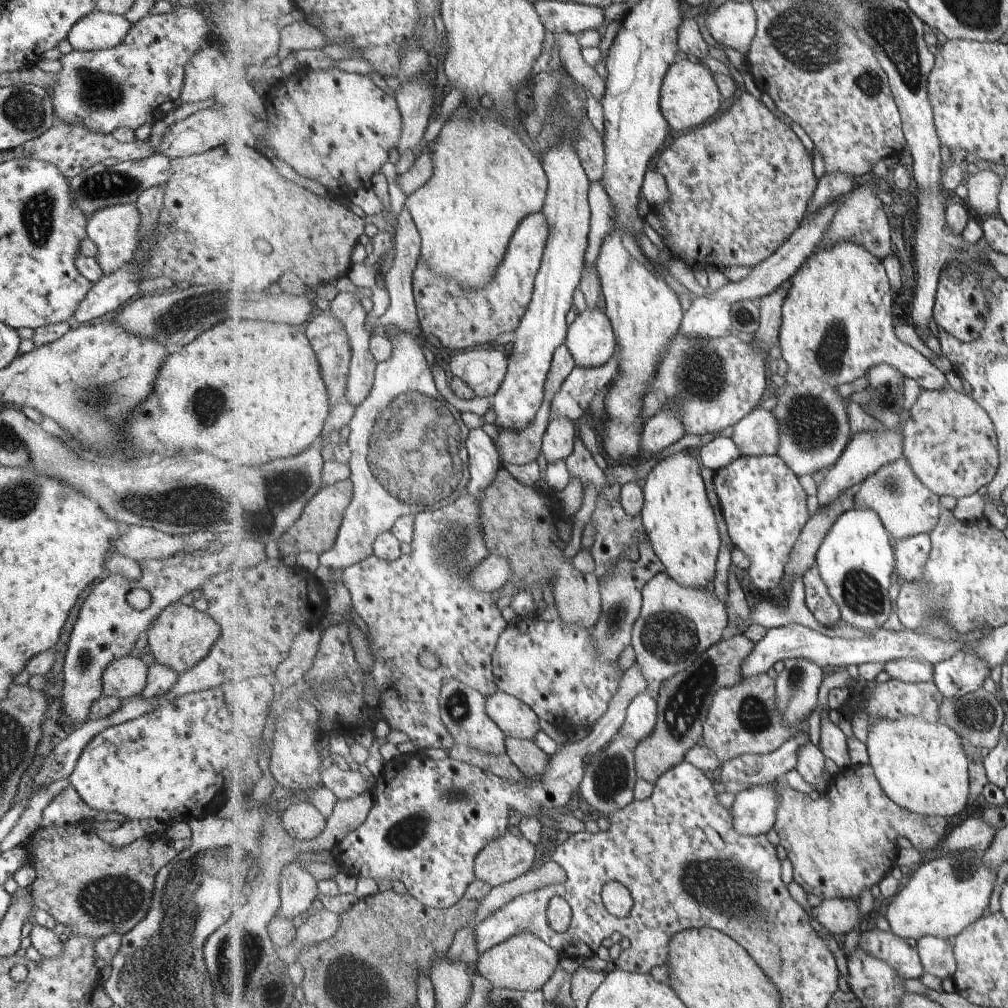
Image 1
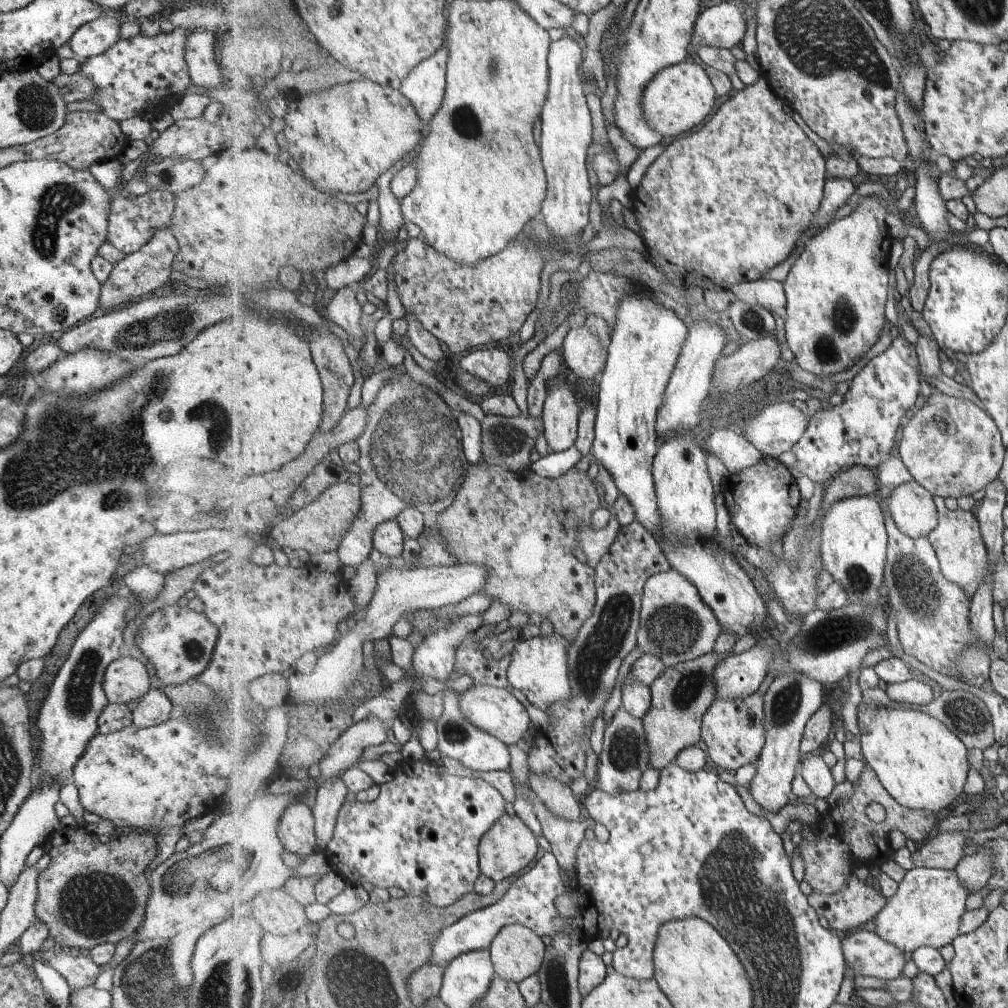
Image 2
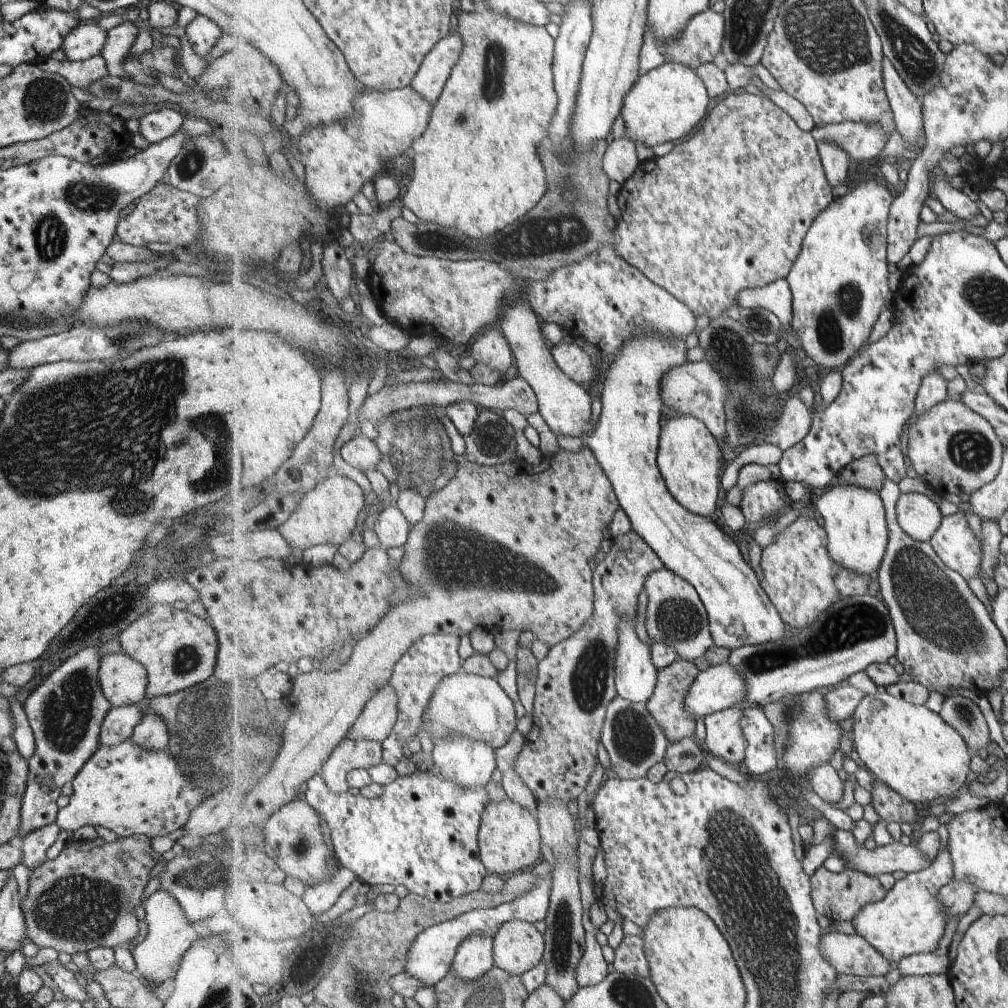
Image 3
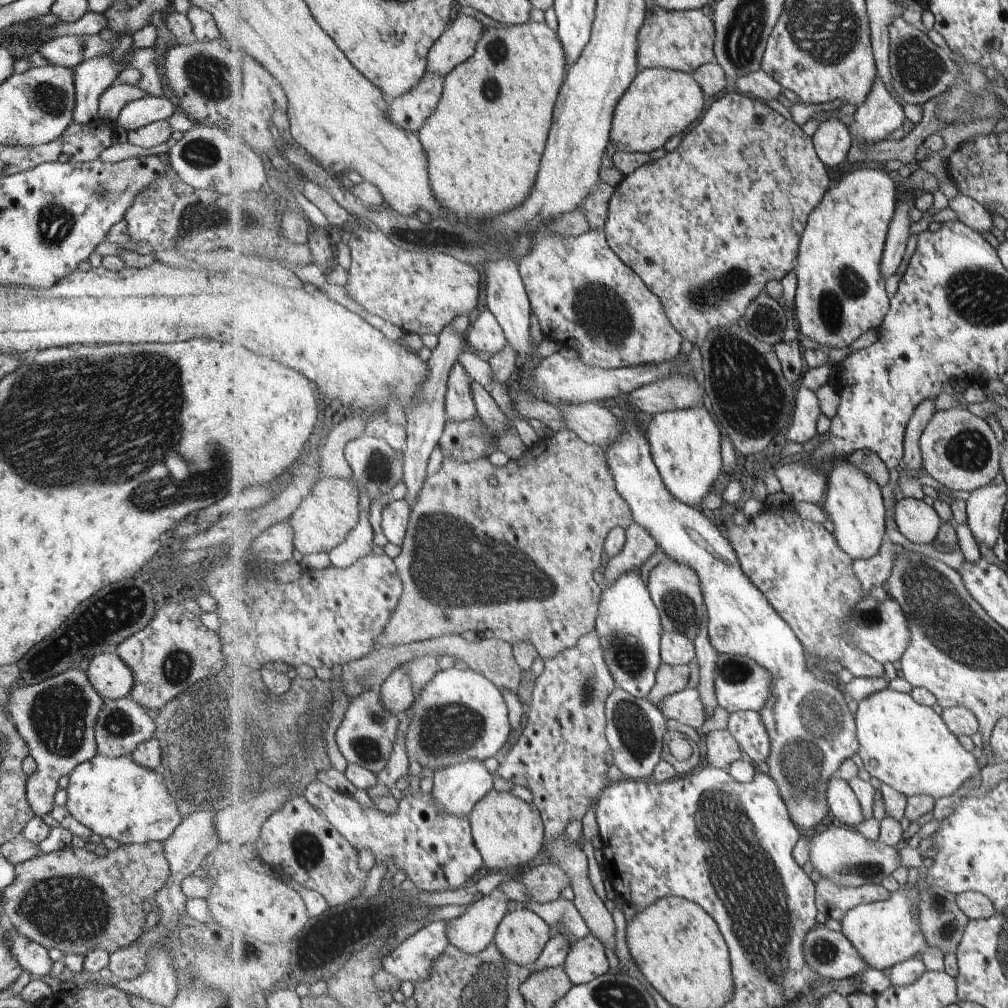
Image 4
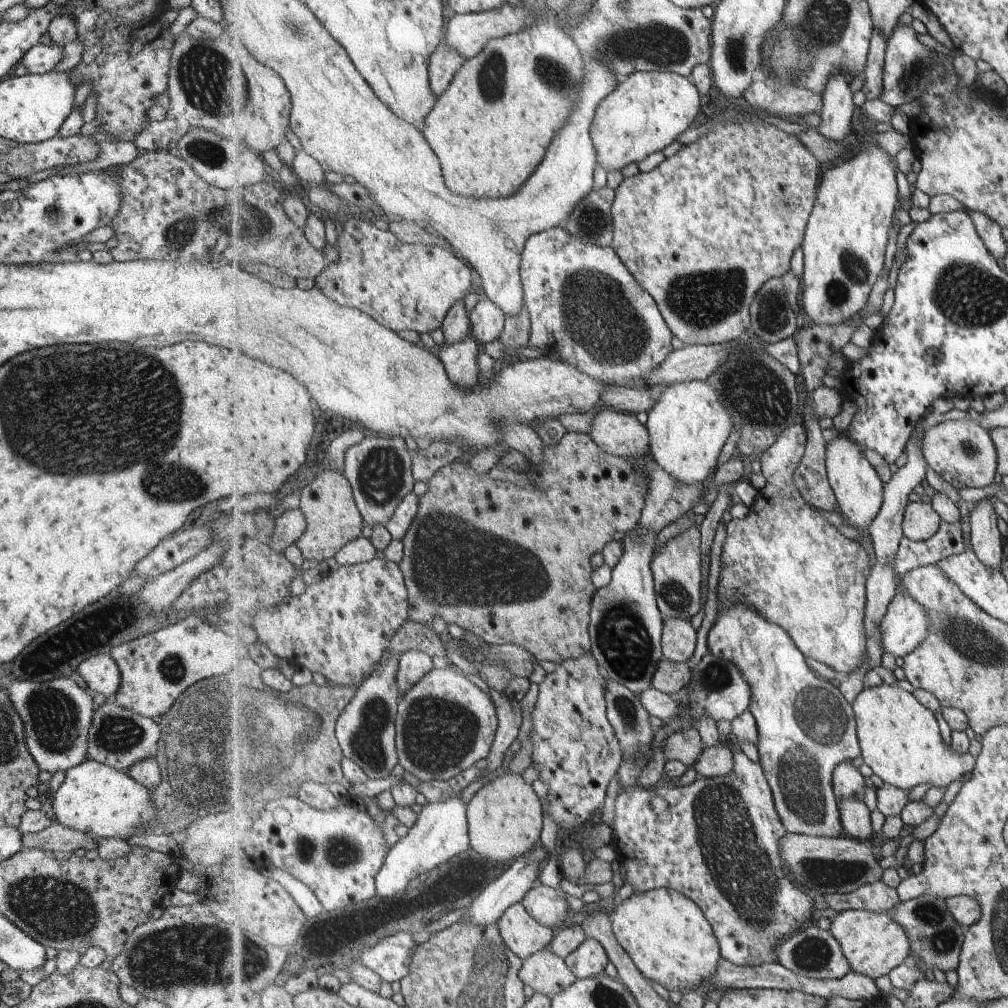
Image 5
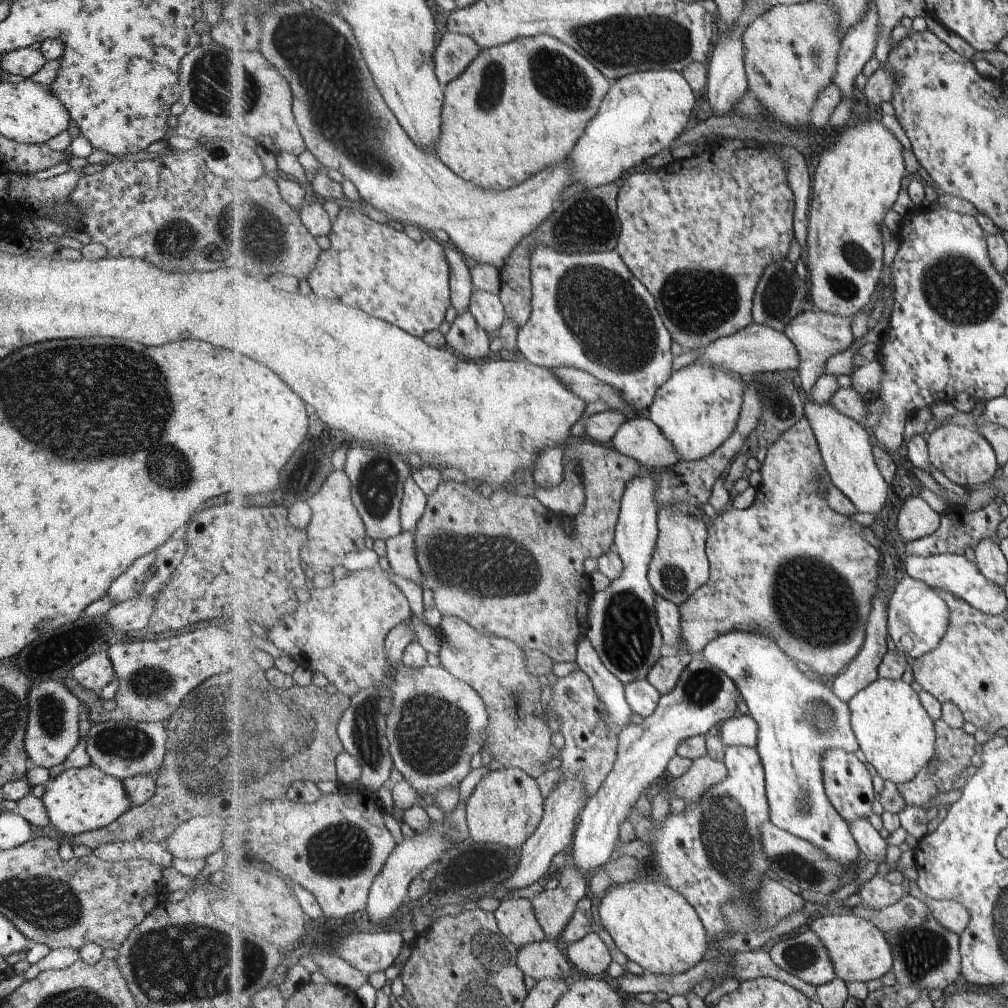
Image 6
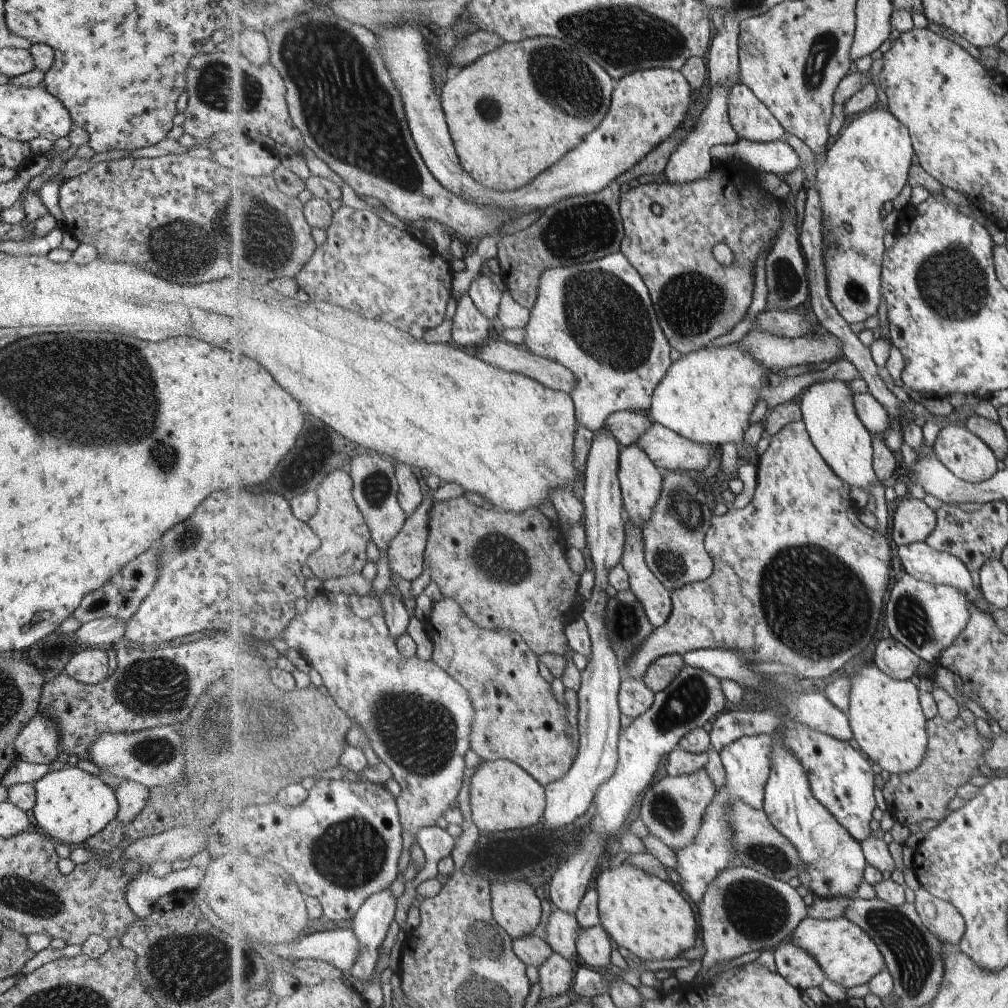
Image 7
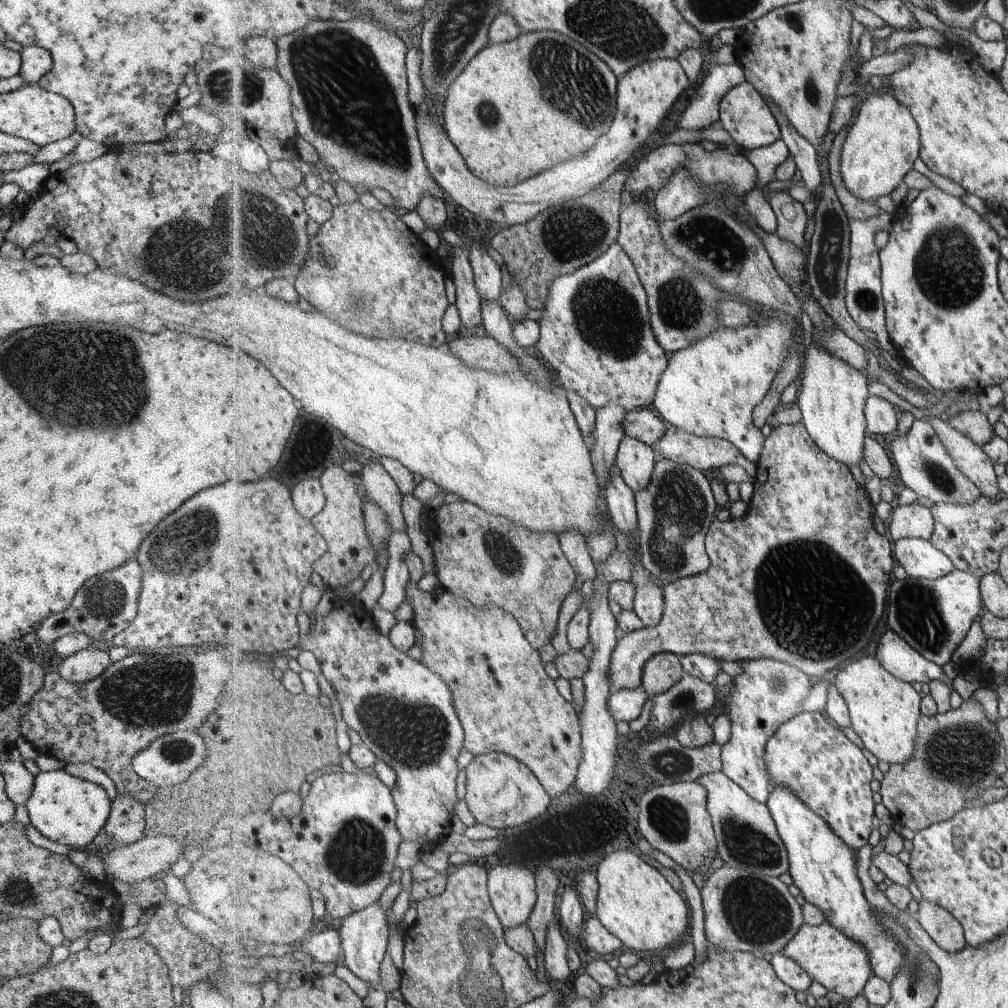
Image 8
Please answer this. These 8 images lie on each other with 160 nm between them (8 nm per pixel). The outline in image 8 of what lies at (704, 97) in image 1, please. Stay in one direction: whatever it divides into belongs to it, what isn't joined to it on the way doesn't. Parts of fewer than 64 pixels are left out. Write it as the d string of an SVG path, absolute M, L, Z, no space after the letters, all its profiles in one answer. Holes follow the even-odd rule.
M656 58L638 64L620 77L618 111L607 134L577 158L572 157L539 176L509 188L496 187L476 177L447 132L441 132L437 125L429 125L429 122L424 124L423 116L417 116L418 133L430 173L453 201L477 216L513 226L526 223L547 208L553 208L572 198L579 198L603 184L623 162L627 162L649 140L649 136L661 126L677 98L687 90L690 83L690 78L679 59Z

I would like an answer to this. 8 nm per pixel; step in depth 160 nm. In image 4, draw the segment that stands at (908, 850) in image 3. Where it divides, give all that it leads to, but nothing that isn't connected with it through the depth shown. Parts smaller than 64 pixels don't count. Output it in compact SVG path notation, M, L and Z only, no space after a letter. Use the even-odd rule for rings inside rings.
M831 825L824 830L812 832L809 847L809 862L814 877L831 879L840 887L862 887L880 885L885 876L899 868L899 848L892 847L880 840L870 840L863 834L845 826Z

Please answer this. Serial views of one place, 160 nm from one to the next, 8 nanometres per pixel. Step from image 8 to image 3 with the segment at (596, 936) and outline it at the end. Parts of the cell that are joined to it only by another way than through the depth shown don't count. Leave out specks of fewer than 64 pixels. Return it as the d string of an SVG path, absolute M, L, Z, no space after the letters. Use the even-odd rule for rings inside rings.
M585 884L581 890L582 903L585 906L584 924L587 928L586 949L576 970L577 980L581 987L599 984L609 974L609 962L603 956L601 944L595 940L593 933L598 929L592 924L588 915L588 906L592 903L591 890Z

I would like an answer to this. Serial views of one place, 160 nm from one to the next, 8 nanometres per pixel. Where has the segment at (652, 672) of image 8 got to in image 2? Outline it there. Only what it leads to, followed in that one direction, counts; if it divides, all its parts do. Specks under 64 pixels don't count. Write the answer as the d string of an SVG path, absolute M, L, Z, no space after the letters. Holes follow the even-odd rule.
M711 652L683 664L668 668L659 676L653 685L650 712L642 720L649 744L649 766L657 770L666 769L677 760L679 754L687 748L701 742L702 724L705 714L718 698L718 687L715 686L715 670L730 653Z

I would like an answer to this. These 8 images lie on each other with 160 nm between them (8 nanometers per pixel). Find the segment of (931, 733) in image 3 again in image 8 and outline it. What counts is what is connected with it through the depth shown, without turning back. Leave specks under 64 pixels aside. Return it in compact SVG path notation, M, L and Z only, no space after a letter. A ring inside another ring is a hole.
M876 656L861 657L849 663L836 674L835 686L850 708L851 727L878 760L889 765L902 765L914 756L918 744L918 722L923 715L921 692L891 674Z

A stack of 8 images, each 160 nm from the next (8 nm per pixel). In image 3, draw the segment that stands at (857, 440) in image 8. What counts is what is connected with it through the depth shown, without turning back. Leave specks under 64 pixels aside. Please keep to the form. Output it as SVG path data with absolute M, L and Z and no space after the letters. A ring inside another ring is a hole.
M835 482L816 502L828 534L830 555L843 568L859 574L877 574L886 556L890 530L886 506L879 491L862 486Z

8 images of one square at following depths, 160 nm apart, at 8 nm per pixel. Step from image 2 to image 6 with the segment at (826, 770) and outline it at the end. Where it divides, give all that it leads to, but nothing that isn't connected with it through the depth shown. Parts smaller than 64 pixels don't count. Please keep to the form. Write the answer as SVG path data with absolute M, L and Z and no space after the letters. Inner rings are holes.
M859 819L850 823L850 829L862 850L864 860L873 860L878 864L885 862L889 844L868 819Z

